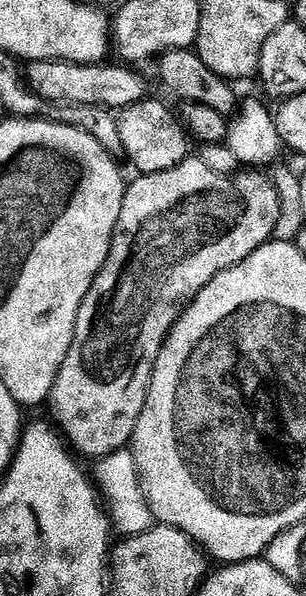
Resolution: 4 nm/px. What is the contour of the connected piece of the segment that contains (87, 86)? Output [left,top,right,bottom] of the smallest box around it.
[28,60,147,110]

